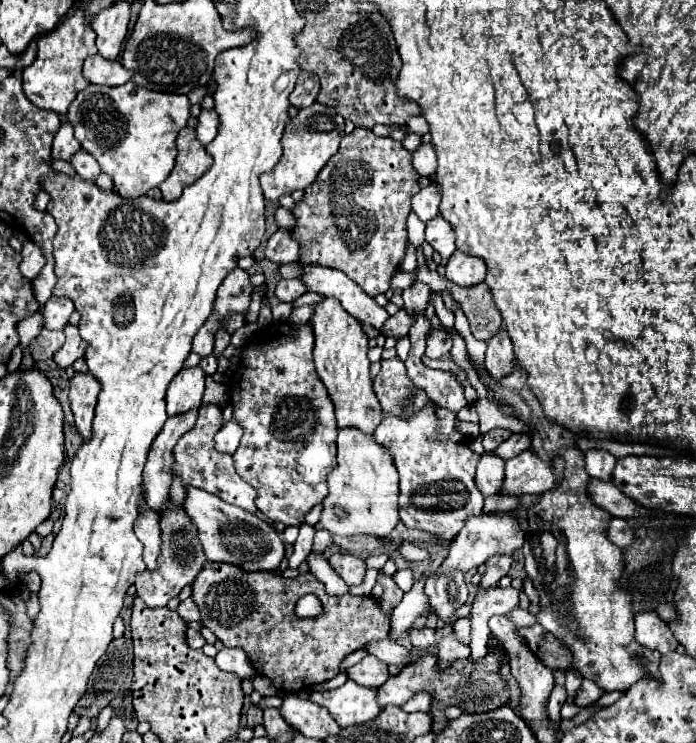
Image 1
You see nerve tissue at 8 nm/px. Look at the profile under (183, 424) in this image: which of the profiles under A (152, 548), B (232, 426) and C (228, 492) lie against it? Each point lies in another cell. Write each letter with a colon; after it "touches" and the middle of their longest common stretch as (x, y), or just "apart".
A: touches (150, 507)
B: apart
C: touches (177, 440)

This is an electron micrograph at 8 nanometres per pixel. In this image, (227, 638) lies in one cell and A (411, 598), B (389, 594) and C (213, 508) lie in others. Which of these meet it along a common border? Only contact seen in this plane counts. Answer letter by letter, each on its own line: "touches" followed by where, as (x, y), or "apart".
A: touches (389, 627)
B: touches (382, 610)
C: touches (240, 567)

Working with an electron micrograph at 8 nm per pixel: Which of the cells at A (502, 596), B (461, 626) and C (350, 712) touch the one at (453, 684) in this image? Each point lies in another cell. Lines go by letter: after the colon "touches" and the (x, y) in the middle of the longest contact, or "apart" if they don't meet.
A: touches (486, 651)
B: apart
C: touches (377, 698)

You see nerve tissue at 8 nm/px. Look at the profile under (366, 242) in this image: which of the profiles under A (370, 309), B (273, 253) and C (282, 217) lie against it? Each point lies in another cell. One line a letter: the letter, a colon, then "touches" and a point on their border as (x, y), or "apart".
A: touches (344, 274)
B: touches (297, 243)
C: touches (294, 219)

